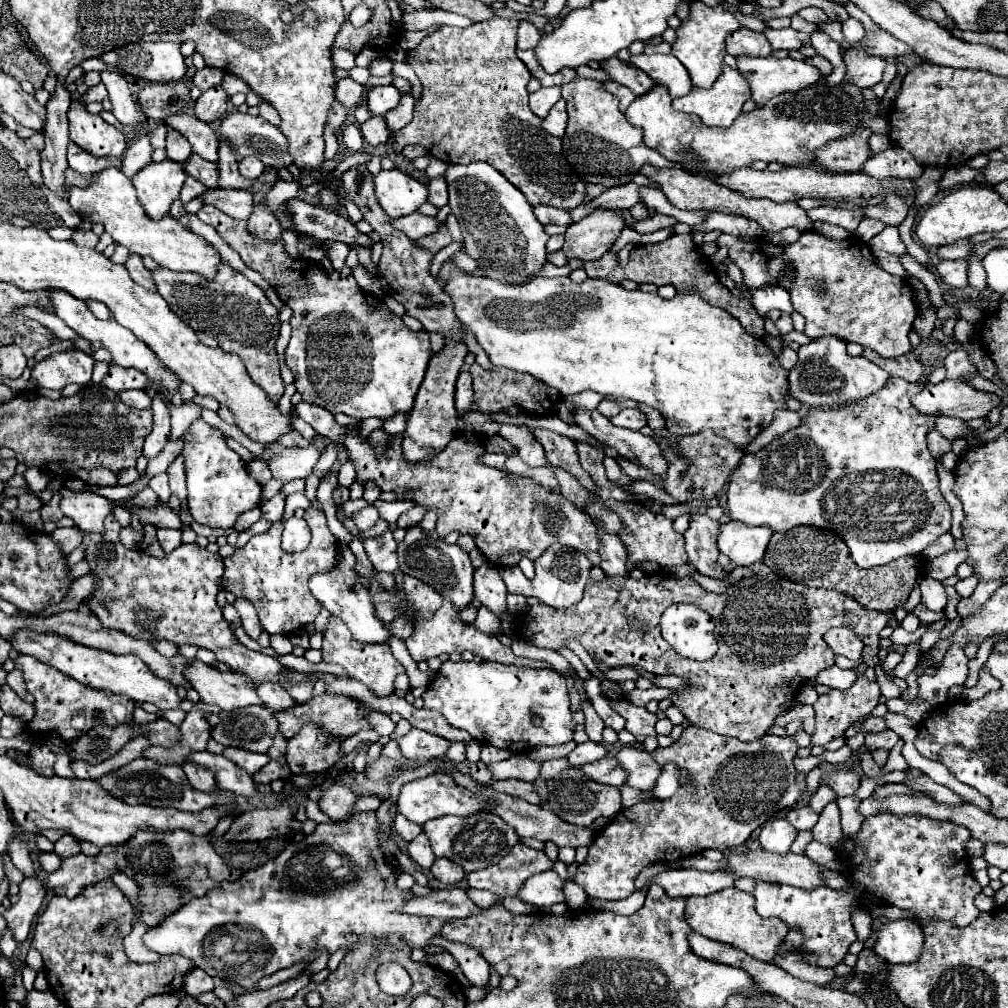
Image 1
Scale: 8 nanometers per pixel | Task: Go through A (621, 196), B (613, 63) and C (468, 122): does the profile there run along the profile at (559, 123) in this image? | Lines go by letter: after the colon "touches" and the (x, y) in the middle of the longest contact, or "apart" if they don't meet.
A: apart
B: apart
C: touches (547, 131)

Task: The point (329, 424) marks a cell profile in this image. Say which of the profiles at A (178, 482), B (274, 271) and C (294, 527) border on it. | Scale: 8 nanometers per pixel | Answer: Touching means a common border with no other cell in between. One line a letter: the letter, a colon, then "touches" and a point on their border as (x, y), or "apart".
A: apart
B: touches (318, 406)
C: apart

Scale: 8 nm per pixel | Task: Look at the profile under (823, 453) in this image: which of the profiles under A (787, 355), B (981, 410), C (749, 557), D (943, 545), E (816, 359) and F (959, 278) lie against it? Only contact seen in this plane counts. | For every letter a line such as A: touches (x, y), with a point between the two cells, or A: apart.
A: apart
B: touches (916, 407)
C: touches (753, 526)
D: touches (934, 541)
E: touches (853, 401)
F: apart

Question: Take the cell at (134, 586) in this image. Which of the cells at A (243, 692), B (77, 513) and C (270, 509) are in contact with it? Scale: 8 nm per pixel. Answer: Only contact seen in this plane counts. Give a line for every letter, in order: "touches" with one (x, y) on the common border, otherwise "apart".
A: touches (244, 675)
B: touches (103, 527)
C: apart

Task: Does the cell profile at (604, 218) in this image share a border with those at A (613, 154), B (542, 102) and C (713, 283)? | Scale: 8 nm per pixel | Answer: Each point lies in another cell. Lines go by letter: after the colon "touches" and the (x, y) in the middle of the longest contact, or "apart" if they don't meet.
A: apart
B: apart
C: touches (598, 258)

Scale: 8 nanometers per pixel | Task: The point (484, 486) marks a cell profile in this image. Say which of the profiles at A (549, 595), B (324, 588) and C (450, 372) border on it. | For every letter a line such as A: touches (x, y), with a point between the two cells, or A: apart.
A: touches (570, 547)
B: apart
C: touches (423, 459)

